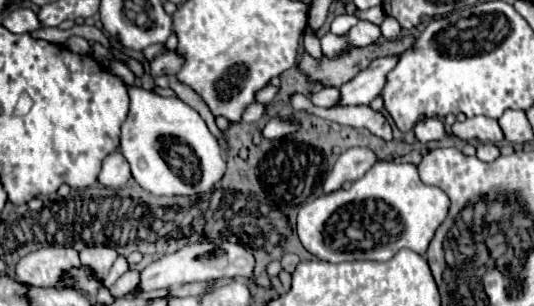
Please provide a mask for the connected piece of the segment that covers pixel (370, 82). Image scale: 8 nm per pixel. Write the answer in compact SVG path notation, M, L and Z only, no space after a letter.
M389 55L375 59L355 79L341 87L341 105L365 105L371 103L385 87L387 73L397 65L401 55Z

